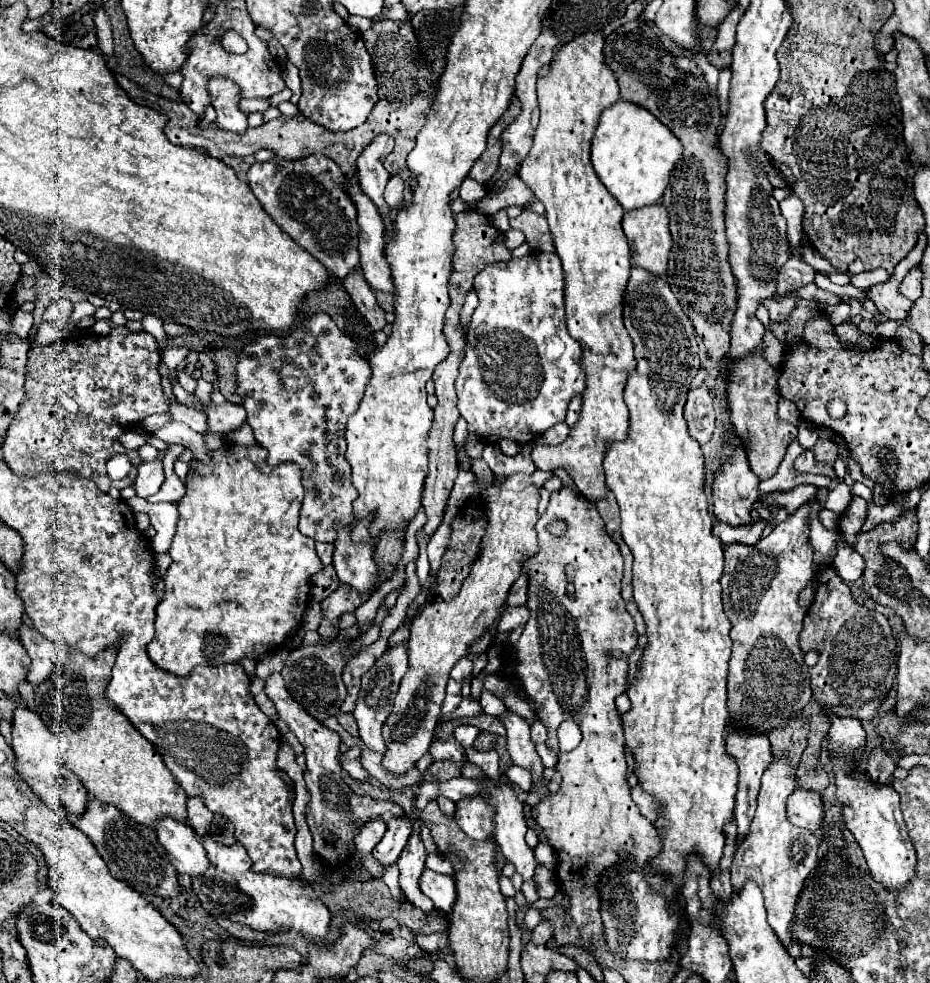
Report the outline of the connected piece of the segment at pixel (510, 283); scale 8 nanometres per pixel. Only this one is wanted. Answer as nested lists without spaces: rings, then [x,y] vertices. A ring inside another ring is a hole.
[[[533,251],[521,259],[511,259],[511,261],[501,261],[501,263],[491,263],[487,265],[477,277],[473,287],[477,289],[479,295],[479,305],[473,313],[473,319],[467,327],[467,347],[465,347],[465,359],[461,361],[459,367],[459,377],[455,379],[455,389],[457,389],[457,409],[461,413],[461,417],[467,421],[467,429],[469,433],[477,435],[479,439],[483,439],[485,443],[499,443],[501,439],[511,439],[517,441],[519,445],[525,445],[533,439],[537,439],[539,435],[543,435],[549,427],[553,427],[555,423],[563,421],[567,415],[567,405],[569,399],[577,393],[583,393],[585,389],[585,373],[581,369],[581,345],[567,333],[565,327],[565,303],[563,303],[563,269],[561,269],[561,261],[555,253],[543,253],[543,251]]]

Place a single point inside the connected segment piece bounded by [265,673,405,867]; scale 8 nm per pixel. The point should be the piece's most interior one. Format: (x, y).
(334, 814)

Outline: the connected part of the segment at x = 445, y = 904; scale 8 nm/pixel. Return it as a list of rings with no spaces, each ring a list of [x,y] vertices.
[[[425,869],[421,879],[419,879],[419,887],[435,903],[435,907],[439,911],[451,913],[455,897],[457,897],[455,879],[451,875],[441,875],[441,873],[435,873],[431,869]]]

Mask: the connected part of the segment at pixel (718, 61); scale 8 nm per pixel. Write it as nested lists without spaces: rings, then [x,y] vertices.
[[[729,51],[712,52],[707,55],[708,61],[715,65],[719,70],[729,67],[732,62],[732,54]]]

